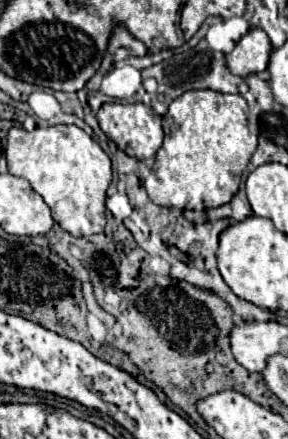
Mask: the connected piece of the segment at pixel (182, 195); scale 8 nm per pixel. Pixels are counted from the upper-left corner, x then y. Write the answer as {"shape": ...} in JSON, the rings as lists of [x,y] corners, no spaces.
{"shape":[[[190,90],[176,98],[168,114],[162,116],[164,126],[164,144],[156,154],[156,162],[152,166],[152,174],[144,182],[144,187],[150,200],[160,206],[168,208],[218,208],[232,200],[238,192],[240,176],[252,158],[258,145],[258,134],[254,135],[248,130],[248,104],[240,94],[222,94],[214,90]]]}

